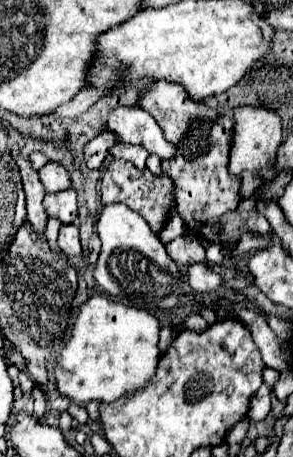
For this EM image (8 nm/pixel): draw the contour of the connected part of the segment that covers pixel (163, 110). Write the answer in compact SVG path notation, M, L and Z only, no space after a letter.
M155 81L139 95L137 105L157 119L169 143L179 143L193 119L217 119L219 113L201 101L189 99L187 91L177 83Z

